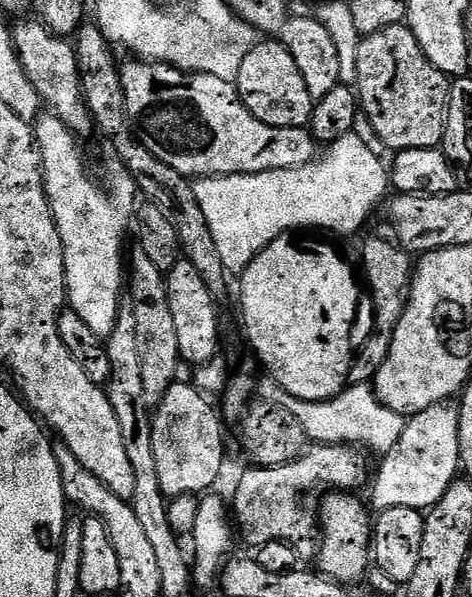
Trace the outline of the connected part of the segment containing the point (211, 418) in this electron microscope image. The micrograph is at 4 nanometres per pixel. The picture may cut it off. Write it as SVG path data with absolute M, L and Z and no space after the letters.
M175 381L152 411L152 450L156 456L156 470L160 476L160 489L170 499L209 492L222 471L223 420L216 407L214 412L213 405L206 400L209 398L193 382L182 382Z

